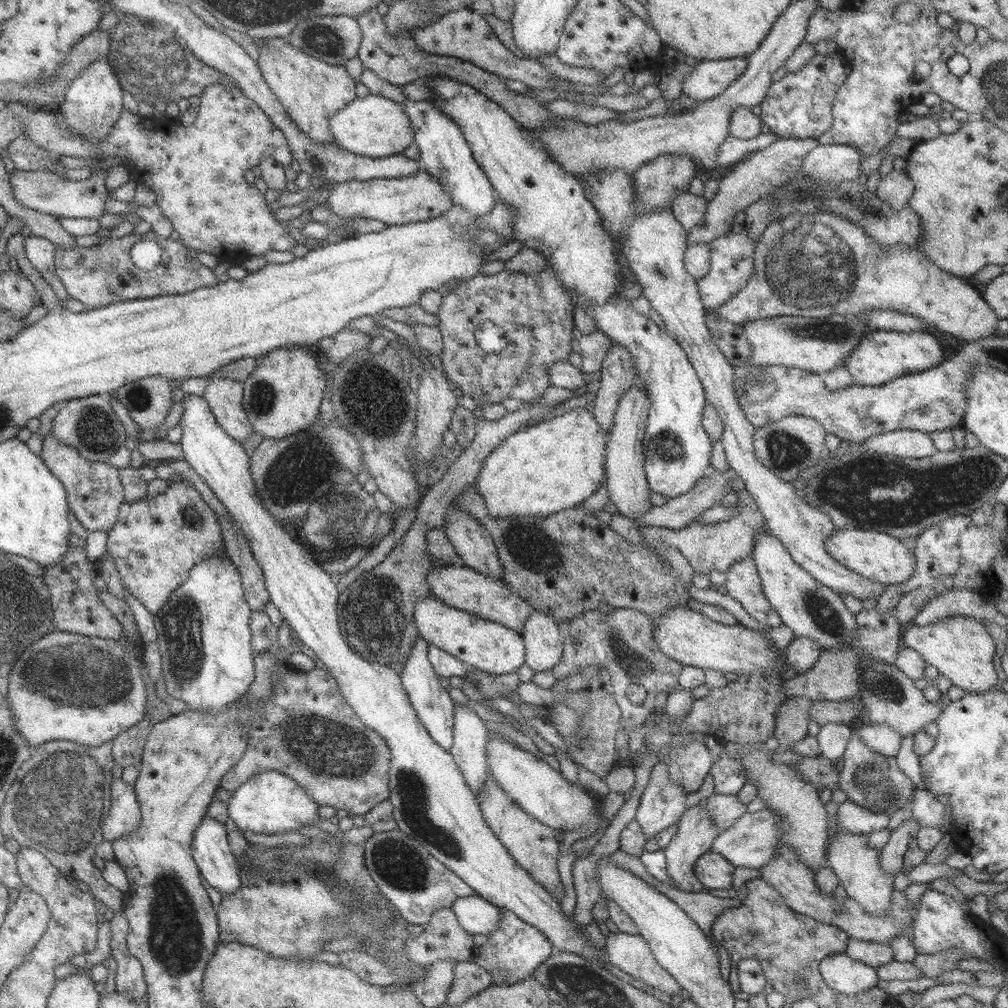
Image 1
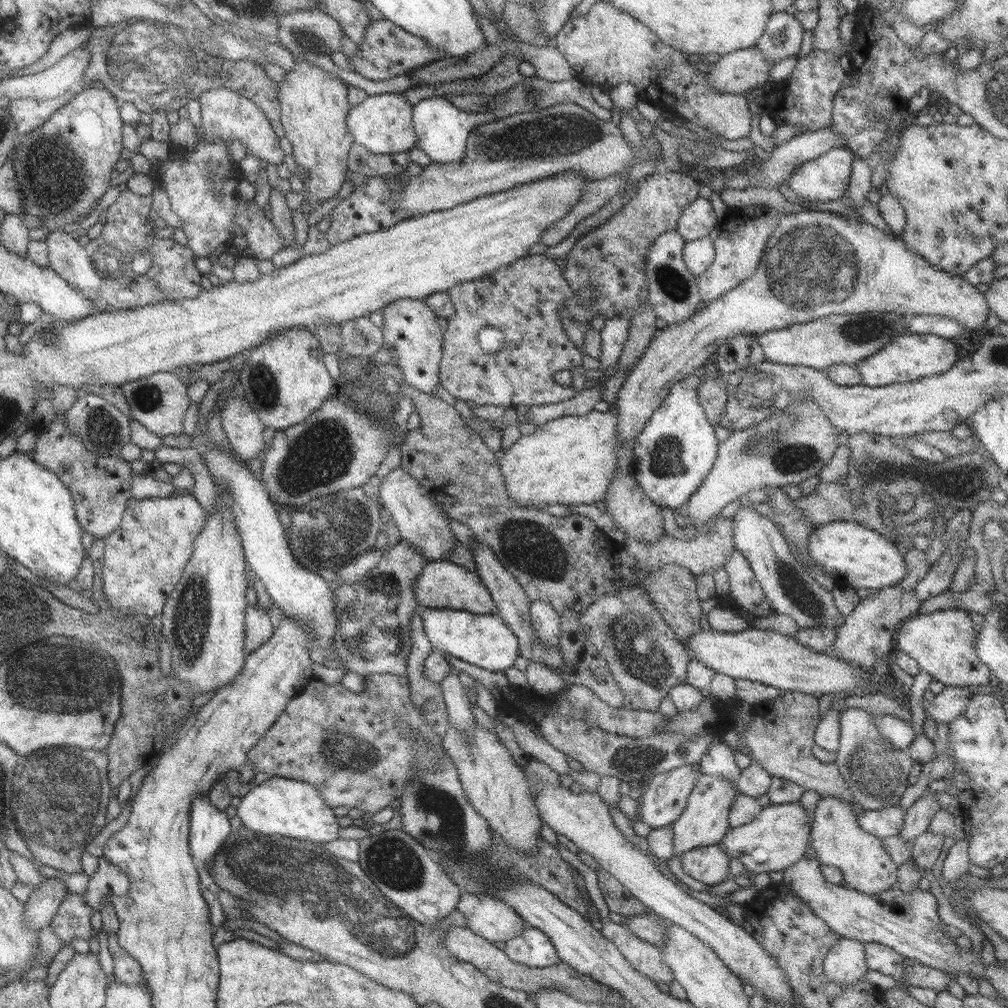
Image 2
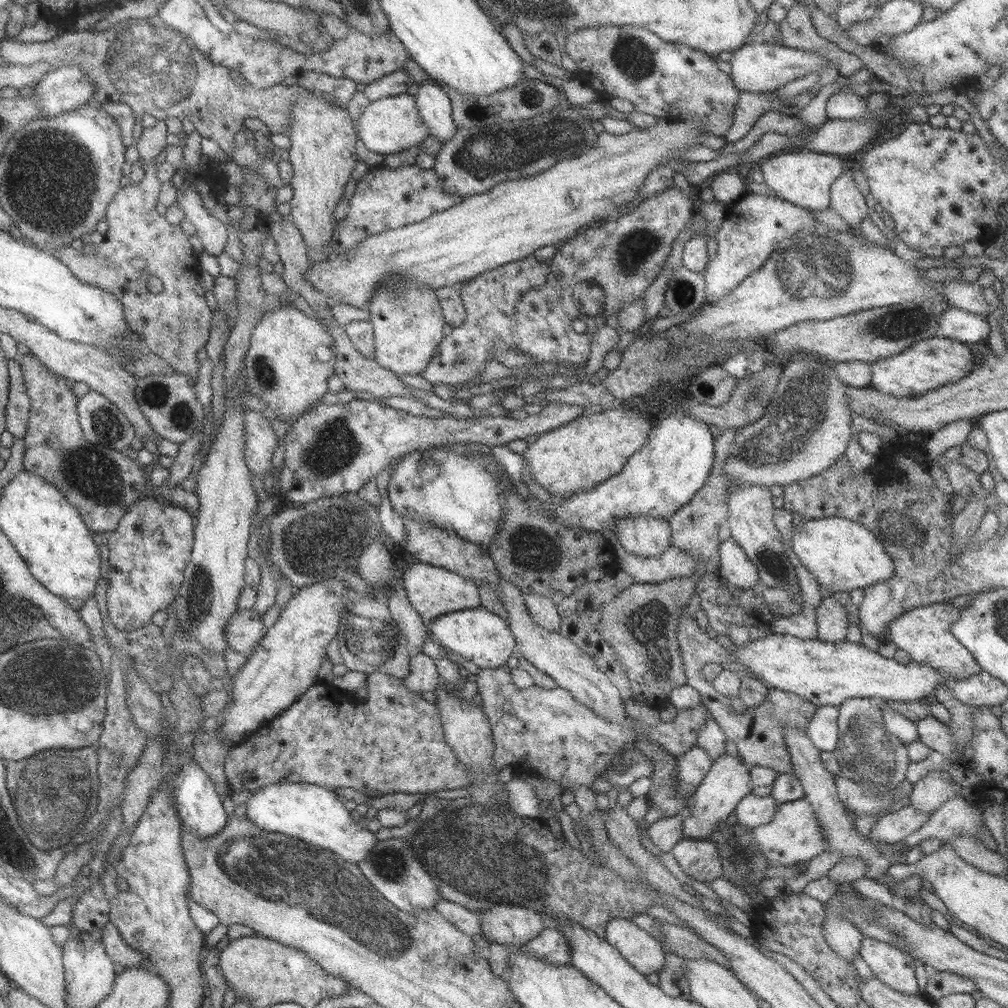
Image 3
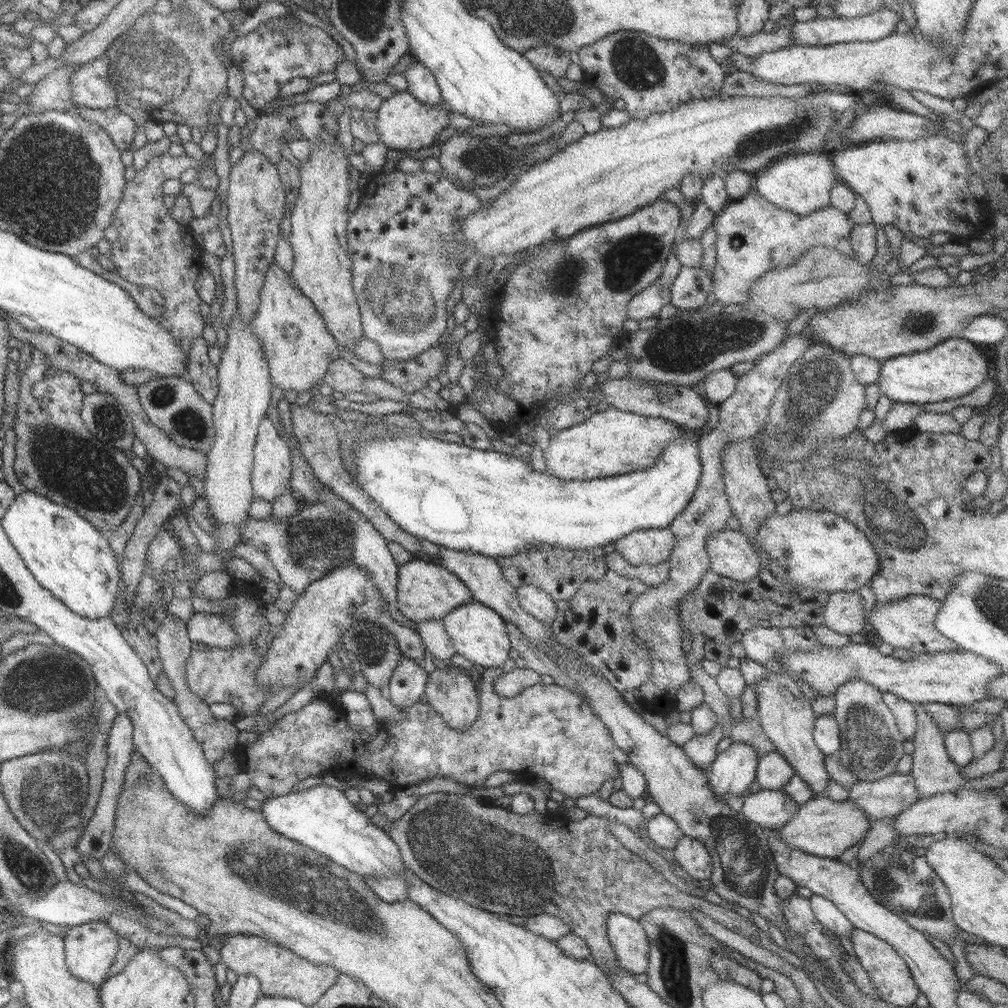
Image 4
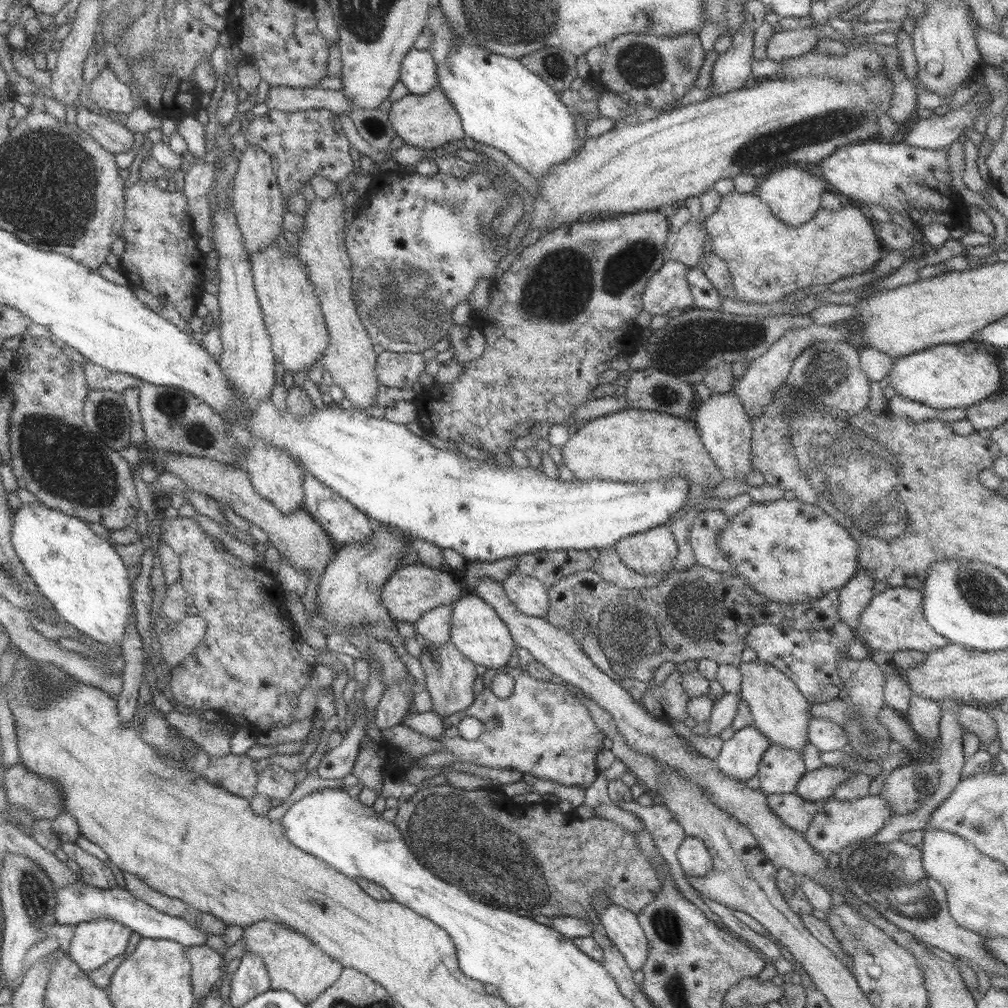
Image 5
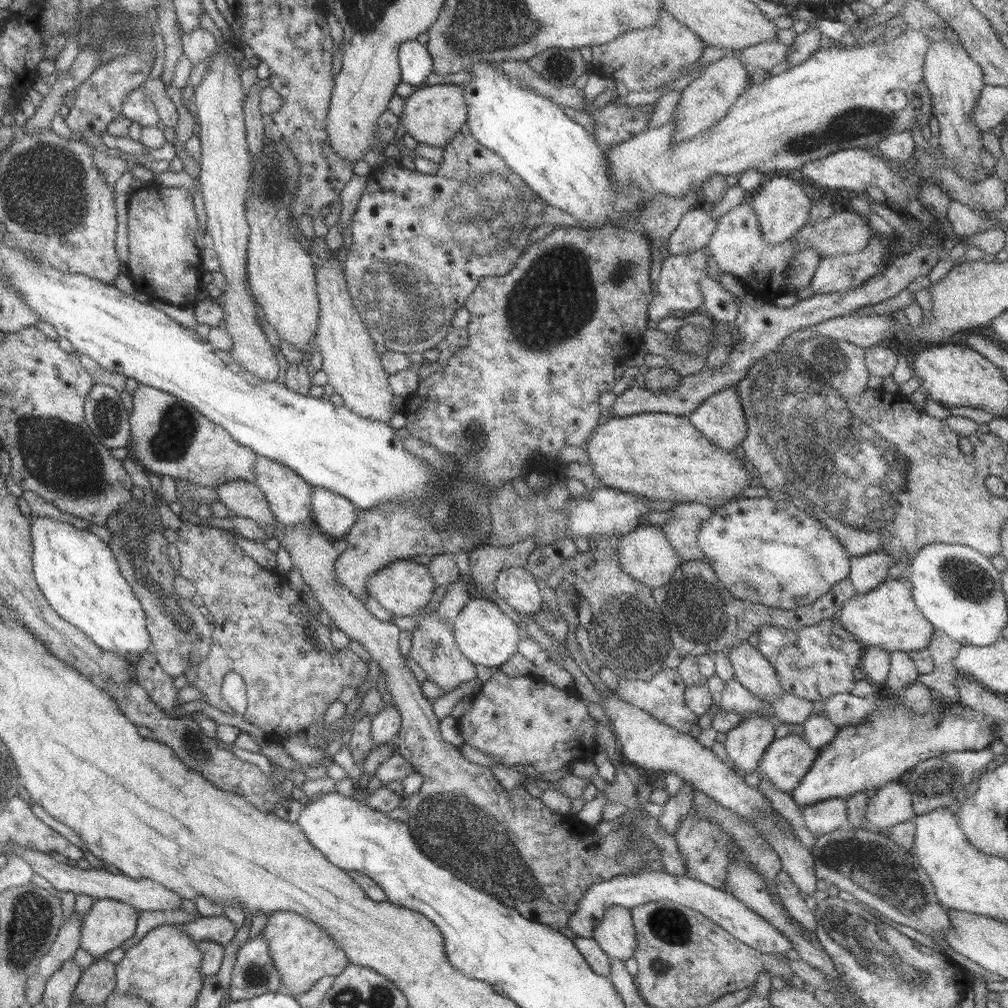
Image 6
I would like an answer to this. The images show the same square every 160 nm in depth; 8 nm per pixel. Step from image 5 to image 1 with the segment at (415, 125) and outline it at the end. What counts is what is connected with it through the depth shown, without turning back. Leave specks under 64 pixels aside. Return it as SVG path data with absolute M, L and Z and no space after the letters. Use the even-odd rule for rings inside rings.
M369 94L356 97L346 108L333 114L330 119L334 144L357 154L372 158L384 158L402 154L414 142L414 129L411 127L405 106L382 95Z

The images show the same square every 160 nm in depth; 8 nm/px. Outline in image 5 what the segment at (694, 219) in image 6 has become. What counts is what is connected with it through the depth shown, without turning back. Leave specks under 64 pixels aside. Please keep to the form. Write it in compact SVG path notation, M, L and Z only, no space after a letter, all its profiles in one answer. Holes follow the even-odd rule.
M691 218L686 225L680 228L676 243L670 252L671 258L689 267L696 266L704 255L704 241L707 236L707 230L700 228L696 219Z

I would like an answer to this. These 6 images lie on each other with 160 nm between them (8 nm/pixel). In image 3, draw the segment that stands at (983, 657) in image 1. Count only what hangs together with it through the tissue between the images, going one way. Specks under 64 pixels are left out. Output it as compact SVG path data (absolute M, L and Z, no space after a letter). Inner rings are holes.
M938 602L917 606L908 612L903 612L898 618L891 620L888 625L888 641L895 644L904 652L910 654L912 661L928 664L938 670L944 680L957 681L980 674L982 668L976 663L974 656L950 632L950 627L958 620L959 609L951 602Z

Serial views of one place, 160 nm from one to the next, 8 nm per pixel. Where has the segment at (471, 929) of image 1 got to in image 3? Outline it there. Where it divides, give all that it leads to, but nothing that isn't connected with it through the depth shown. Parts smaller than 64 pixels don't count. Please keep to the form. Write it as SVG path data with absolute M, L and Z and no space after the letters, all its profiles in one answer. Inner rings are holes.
M493 904L490 908L481 908L476 910L479 915L482 933L488 937L492 937L499 944L512 943L518 945L534 940L544 929L547 928L542 920L539 912L524 908L522 906L514 906L510 904Z

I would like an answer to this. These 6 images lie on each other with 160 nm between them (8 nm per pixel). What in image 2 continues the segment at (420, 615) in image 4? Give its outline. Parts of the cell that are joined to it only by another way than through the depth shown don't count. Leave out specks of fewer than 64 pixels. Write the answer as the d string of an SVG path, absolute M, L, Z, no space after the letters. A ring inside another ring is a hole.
M450 560L427 562L416 579L413 591L421 608L448 608L476 614L497 614L495 602L480 575Z

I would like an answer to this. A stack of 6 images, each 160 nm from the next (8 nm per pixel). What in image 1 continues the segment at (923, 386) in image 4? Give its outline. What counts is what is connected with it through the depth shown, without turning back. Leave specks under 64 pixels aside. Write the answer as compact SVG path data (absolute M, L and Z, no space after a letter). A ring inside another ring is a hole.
M871 330L861 343L845 359L844 366L852 374L856 385L880 386L898 377L924 372L943 361L940 340L924 330L894 332L890 330Z

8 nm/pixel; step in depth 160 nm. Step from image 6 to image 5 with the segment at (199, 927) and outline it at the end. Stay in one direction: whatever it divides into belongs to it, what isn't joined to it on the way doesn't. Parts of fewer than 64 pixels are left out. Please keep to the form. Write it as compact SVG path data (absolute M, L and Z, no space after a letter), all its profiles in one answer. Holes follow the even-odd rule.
M75 882L70 886L56 889L57 905L55 917L57 925L78 925L80 922L96 920L98 917L108 917L120 924L128 926L134 933L142 937L175 940L185 947L203 945L209 936L206 932L200 932L194 928L188 920L177 916L170 916L156 910L153 906L146 904L143 900L136 898L128 889L116 886L113 889L103 889L86 882Z

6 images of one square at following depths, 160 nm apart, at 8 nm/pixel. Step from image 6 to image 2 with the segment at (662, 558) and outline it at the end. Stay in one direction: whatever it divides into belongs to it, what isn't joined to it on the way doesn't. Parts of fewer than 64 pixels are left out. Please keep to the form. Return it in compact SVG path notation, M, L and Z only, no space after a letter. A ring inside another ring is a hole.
M802 210L798 214L784 214L778 227L774 229L774 233L770 235L768 243L766 243L766 249L762 253L762 258L756 272L750 276L750 278L741 282L738 286L732 288L724 294L724 296L718 298L718 300L712 300L703 307L701 307L696 314L692 314L690 318L681 320L679 323L668 325L665 330L657 329L654 338L650 341L650 344L646 347L644 354L632 368L629 376L624 381L622 388L617 394L616 408L618 408L617 417L619 418L618 423L618 447L616 447L616 454L619 454L619 461L617 471L615 472L615 478L612 479L610 486L608 487L605 496L605 506L607 507L607 514L613 518L616 528L623 530L627 538L635 538L636 540L645 540L646 542L658 542L661 536L665 534L665 522L664 515L662 514L662 508L655 502L652 502L645 494L643 490L635 482L633 468L635 466L634 444L636 444L637 436L642 432L642 429L646 426L646 423L650 420L650 417L654 414L657 408L664 402L666 395L670 392L671 386L679 380L684 380L687 376L692 376L696 372L699 372L700 366L704 366L709 360L711 360L720 346L726 344L729 340L732 340L735 336L760 336L766 331L780 330L782 328L790 328L792 324L808 324L812 320L820 320L823 317L829 315L852 315L862 314L864 312L877 312L877 313L897 313L904 316L914 315L936 315L936 316L948 316L948 318L956 319L960 324L963 324L969 330L980 330L984 327L985 321L990 314L990 308L985 300L985 296L973 286L969 281L966 281L962 276L952 275L949 272L940 270L932 266L927 260L924 260L917 252L912 252L900 236L888 235L882 230L871 226L870 224L858 221L855 217L846 216L845 214L835 214L833 212L807 212Z

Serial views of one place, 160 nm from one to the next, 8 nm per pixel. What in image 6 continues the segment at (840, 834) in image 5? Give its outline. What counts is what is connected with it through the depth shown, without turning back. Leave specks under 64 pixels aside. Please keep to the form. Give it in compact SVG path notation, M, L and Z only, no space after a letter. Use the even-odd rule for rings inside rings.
M893 781L877 790L876 796L868 800L867 812L865 813L866 830L888 830L891 826L902 821L912 821L915 813L912 794L906 790L901 781Z

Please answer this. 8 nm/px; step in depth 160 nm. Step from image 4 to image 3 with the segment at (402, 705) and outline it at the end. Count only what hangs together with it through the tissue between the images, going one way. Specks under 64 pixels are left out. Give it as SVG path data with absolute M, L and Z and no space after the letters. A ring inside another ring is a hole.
M412 652L410 674L403 682L408 691L421 695L434 693L442 684L435 660L418 652Z

